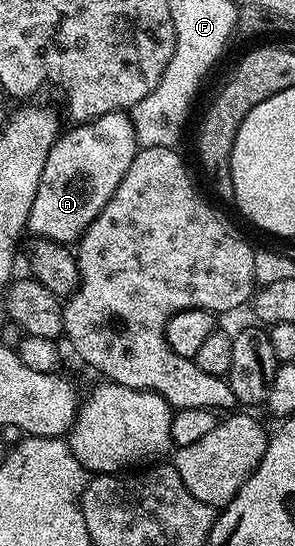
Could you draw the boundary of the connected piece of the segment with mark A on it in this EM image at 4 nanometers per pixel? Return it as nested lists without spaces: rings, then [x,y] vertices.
[[[123,111],[69,128],[57,137],[46,157],[46,169],[42,169],[27,225],[33,236],[65,245],[79,241],[94,217],[106,209],[106,201],[114,197],[114,189],[126,177],[126,169],[130,169],[138,150],[132,116]]]

